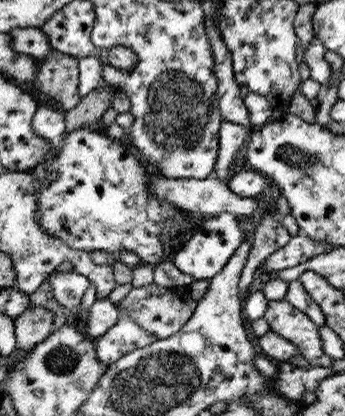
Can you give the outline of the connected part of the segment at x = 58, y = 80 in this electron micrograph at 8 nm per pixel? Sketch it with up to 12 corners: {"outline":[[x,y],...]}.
{"outline":[[53,49],[36,59],[34,85],[48,104],[80,103],[79,59]]}

